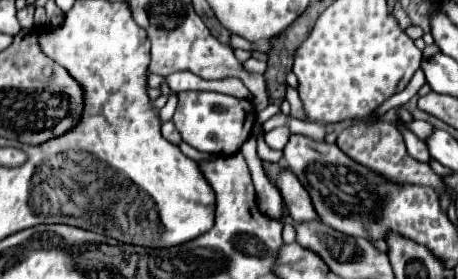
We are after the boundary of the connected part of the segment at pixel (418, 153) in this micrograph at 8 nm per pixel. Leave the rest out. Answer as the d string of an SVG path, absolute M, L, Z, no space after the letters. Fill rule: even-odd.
M399 127L399 131L403 133L403 137L405 137L405 143L407 143L407 153L415 159L415 161L419 161L419 163L429 163L429 153L427 153L427 149L425 149L425 143L421 143L421 139L419 137L415 137L409 129L403 129L403 127Z

